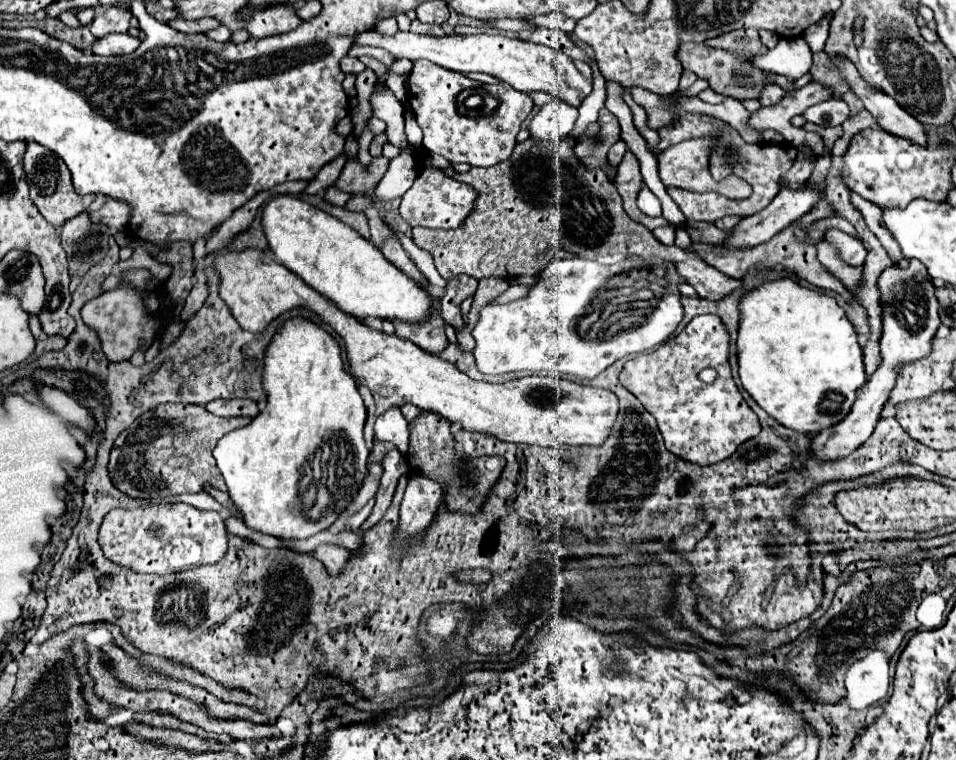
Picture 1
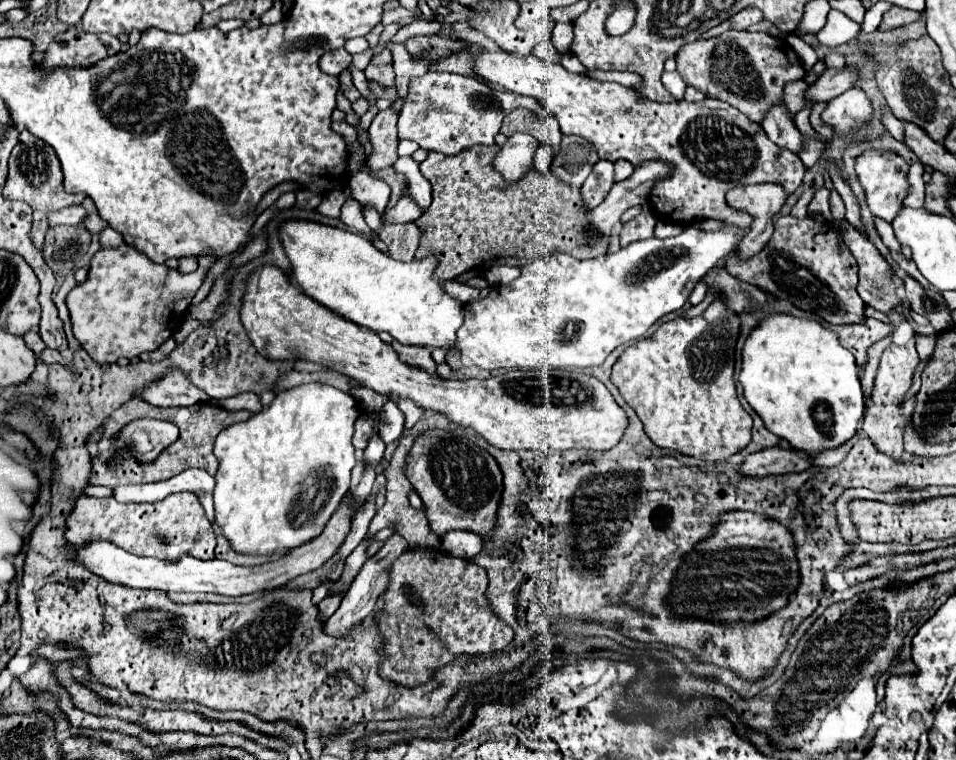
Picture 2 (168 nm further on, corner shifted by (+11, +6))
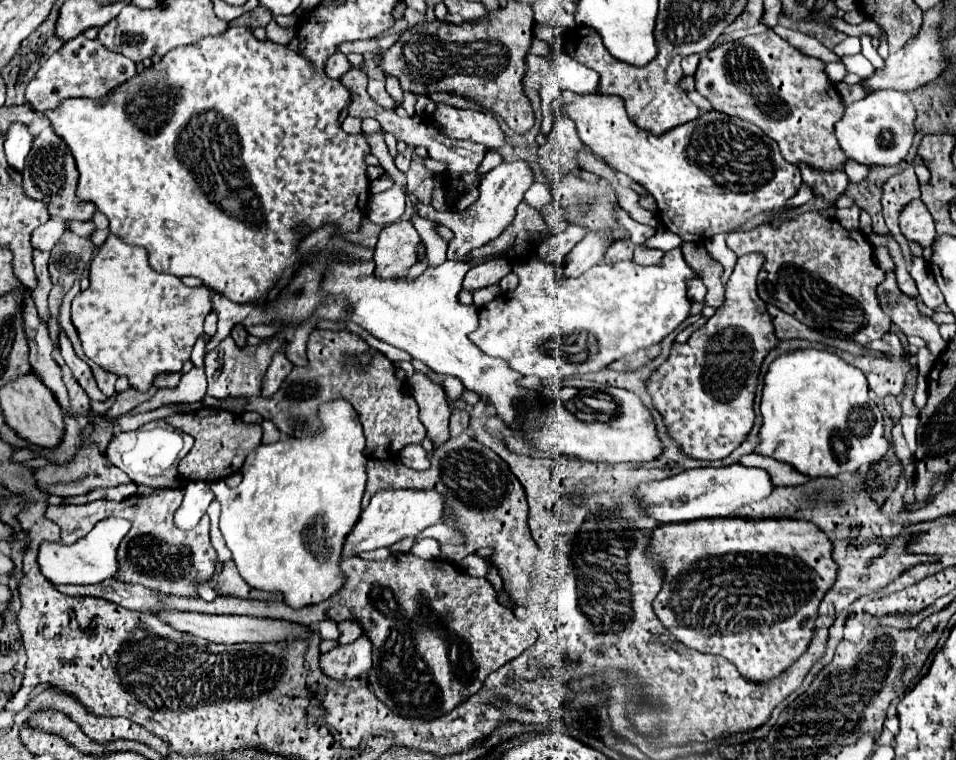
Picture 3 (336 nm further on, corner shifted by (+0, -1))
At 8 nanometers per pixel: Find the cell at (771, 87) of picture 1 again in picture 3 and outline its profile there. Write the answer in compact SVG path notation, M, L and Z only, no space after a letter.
M798 164L802 172L802 180L812 186L816 196L824 196L828 200L840 196L846 190L848 176L844 170L834 170L834 172L818 172L818 168L810 168L810 164Z

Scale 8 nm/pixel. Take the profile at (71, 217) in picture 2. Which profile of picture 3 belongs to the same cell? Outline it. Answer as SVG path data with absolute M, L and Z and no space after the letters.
M50 218L44 226L32 232L32 246L38 250L52 250L64 232L68 232L68 222Z

